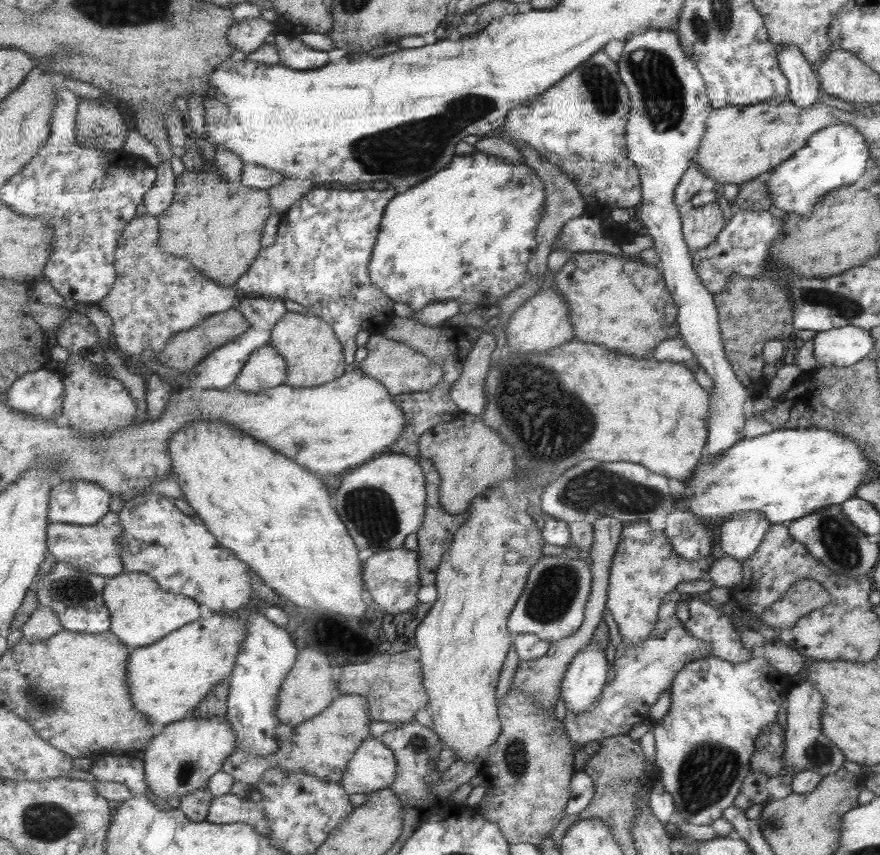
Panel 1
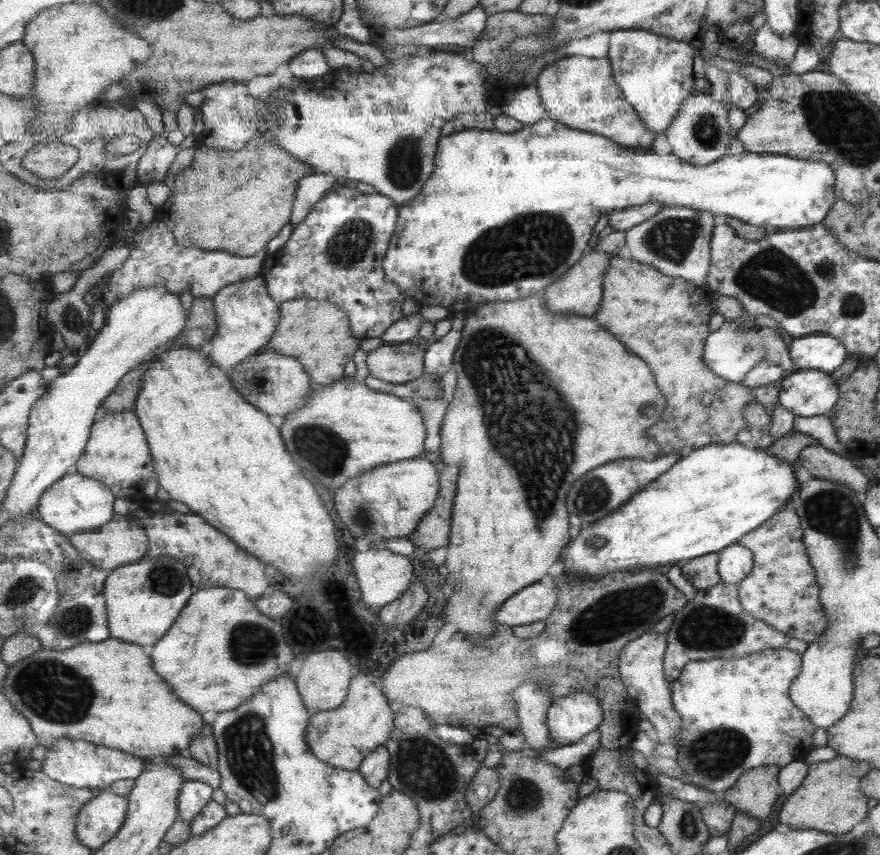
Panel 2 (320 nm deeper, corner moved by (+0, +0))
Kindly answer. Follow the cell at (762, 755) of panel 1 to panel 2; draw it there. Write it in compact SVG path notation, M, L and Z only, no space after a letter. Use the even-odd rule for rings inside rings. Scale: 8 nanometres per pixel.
M773 764L746 770L730 789L721 792L721 800L761 822L771 814L777 800L778 774L779 766Z

